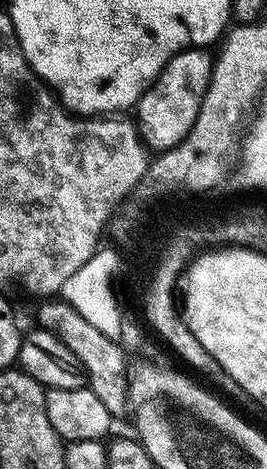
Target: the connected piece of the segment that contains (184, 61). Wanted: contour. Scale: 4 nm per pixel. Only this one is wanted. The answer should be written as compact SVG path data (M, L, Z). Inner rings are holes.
M192 48L174 54L169 64L165 64L163 71L155 77L152 86L139 98L137 129L148 151L171 150L177 144L181 144L185 136L189 136L197 120L197 112L201 108L201 100L205 96L207 85L211 83L213 58L207 53L206 49Z

